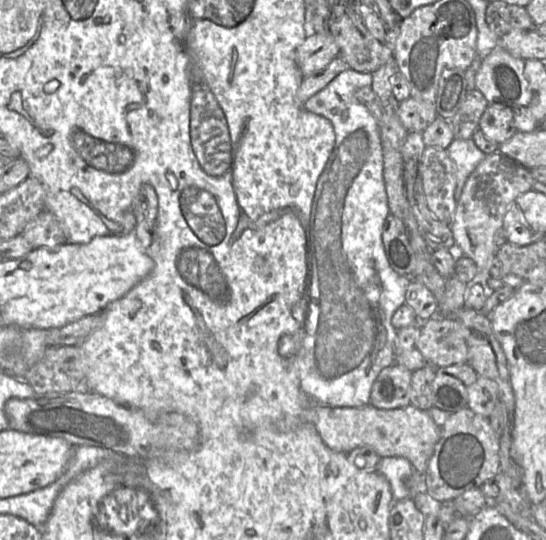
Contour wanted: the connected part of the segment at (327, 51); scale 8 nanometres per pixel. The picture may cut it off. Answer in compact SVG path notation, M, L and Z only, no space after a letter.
M309 33L295 52L295 61L303 77L323 70L337 56L339 46L331 34Z

